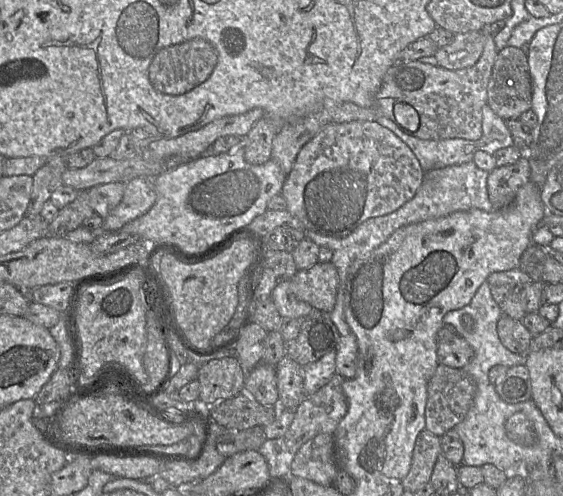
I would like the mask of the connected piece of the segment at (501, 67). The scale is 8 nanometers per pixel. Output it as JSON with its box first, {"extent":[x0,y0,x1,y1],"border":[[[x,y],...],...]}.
{"extent":[487,46,532,120],"border":[[[506,46],[498,51],[487,86],[487,103],[503,120],[520,118],[532,107],[532,79],[527,61],[527,50]]]}

